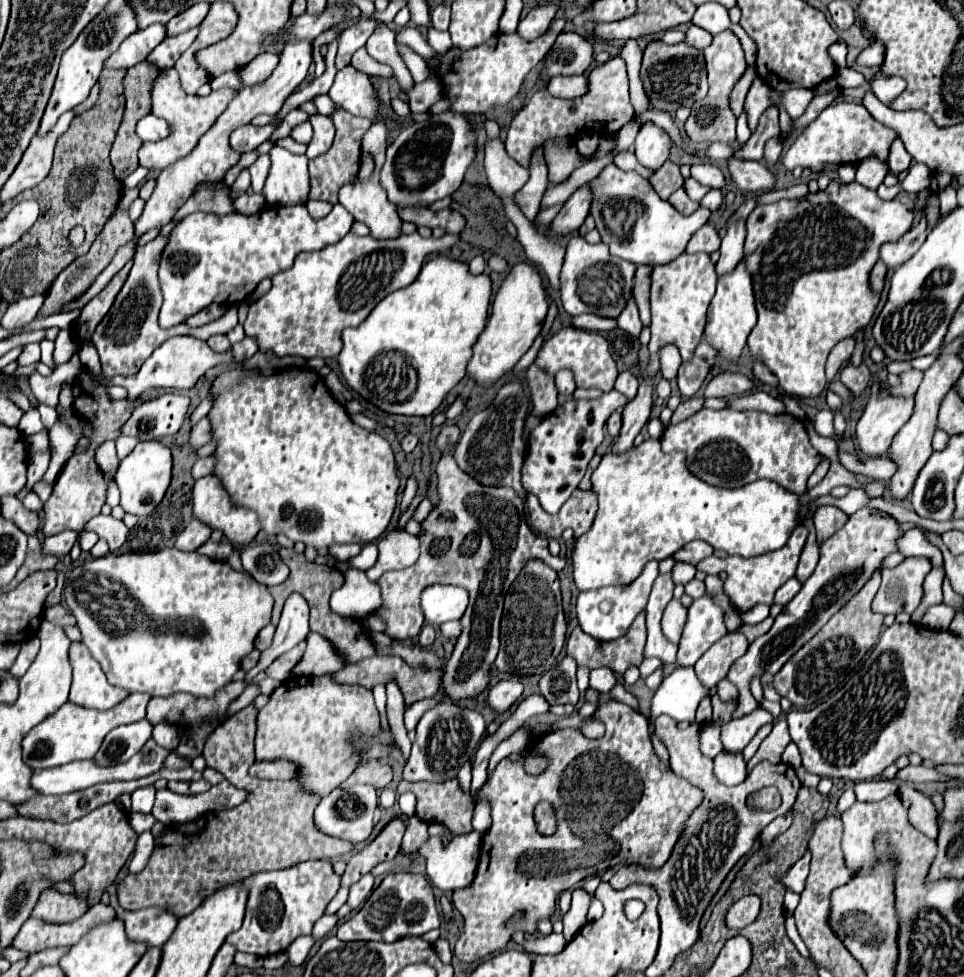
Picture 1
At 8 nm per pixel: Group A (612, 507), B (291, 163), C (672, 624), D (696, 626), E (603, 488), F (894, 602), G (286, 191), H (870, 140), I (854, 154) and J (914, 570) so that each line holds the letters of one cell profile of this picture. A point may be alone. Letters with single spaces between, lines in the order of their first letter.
A E
B G
C
D
F J
H I

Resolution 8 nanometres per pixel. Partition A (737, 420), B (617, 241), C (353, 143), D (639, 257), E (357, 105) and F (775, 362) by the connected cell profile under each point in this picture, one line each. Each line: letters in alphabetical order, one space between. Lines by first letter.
A
B D
C
E
F

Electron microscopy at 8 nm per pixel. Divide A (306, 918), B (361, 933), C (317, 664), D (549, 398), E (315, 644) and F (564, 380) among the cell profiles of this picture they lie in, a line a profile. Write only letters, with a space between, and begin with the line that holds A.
A
B
C E
D
F

